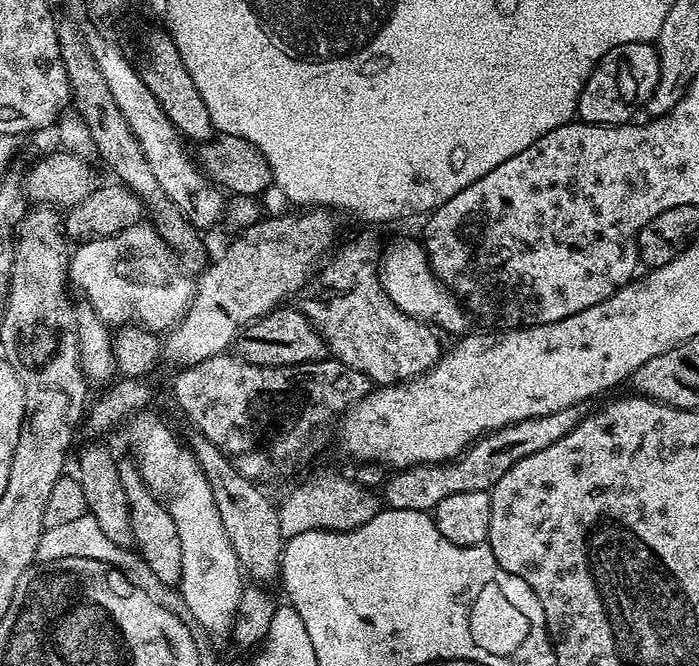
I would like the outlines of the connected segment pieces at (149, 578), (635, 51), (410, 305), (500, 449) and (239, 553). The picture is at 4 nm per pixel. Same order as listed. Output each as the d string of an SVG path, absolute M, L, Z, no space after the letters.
M88 513L80 516L77 520L59 526L44 528L38 542L36 557L41 563L57 561L60 558L92 558L94 561L108 564L112 568L123 572L124 577L132 586L137 586L140 590L145 591L163 609L170 610L171 613L175 614L188 627L194 640L197 640L200 633L204 631L204 628L194 618L190 606L186 604L186 600L182 598L180 592L173 585L162 583L160 578L155 577L154 570L151 570L150 566L146 565L146 560L142 559L138 552L120 547L116 542L113 542L102 531L97 519Z
M630 42L614 46L594 66L576 103L579 119L586 124L626 124L654 94L660 77L660 54L655 43Z
M400 236L397 240L383 245L380 257L380 281L390 300L406 314L435 326L441 333L464 334L469 331L469 313L465 305L460 297L450 291L434 274L428 261L428 254L419 239L411 240L408 236Z
M583 403L571 404L562 410L554 410L554 414L531 416L507 424L505 428L485 432L455 460L445 460L443 464L416 464L412 468L393 471L382 485L383 503L398 510L428 512L436 509L442 498L450 498L450 494L470 494L470 490L488 492L498 478L502 478L502 474L514 466L514 462L522 462L522 458L530 458L530 454L538 454L538 450L554 446L554 442L558 442L558 438L566 438L566 434L570 434L570 430L574 430L585 415Z
M195 430L189 431L186 444L192 449L196 456L198 466L206 474L206 482L210 482L210 490L214 490L214 502L218 502L218 514L222 514L222 526L226 526L226 535L230 537L230 546L234 546L234 554L240 560L240 567L249 577L253 576L253 581L276 580L280 575L280 557L284 554L286 538L282 534L282 526L278 526L278 514L280 513L277 501L271 500L266 493L260 489L261 485L255 480L248 480L241 472L232 465L231 460L224 452L206 438L206 434Z

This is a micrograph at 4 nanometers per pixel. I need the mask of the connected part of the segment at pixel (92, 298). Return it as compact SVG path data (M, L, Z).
M141 222L120 233L77 243L68 261L68 280L73 289L76 287L88 299L85 300L87 307L95 310L103 324L124 326L131 321L133 325L150 332L164 334L179 324L196 293L193 277L188 277L180 267L180 257L157 234L155 227L151 223Z

